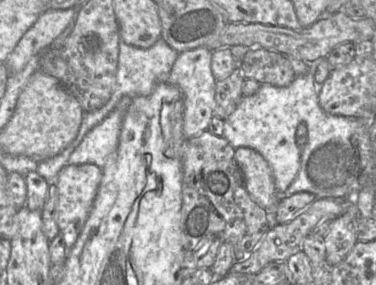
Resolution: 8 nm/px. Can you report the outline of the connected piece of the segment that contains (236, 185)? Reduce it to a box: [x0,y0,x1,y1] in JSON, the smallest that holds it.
[180,130,271,262]

